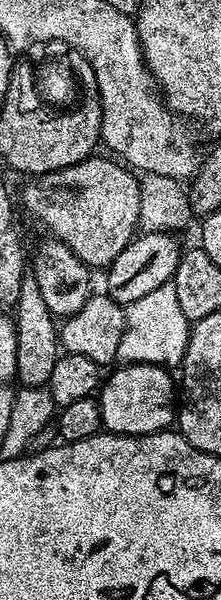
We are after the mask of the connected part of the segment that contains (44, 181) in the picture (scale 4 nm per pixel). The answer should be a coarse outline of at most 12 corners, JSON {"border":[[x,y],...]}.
{"border":[[90,156],[19,202],[90,268],[139,230],[138,175]]}

